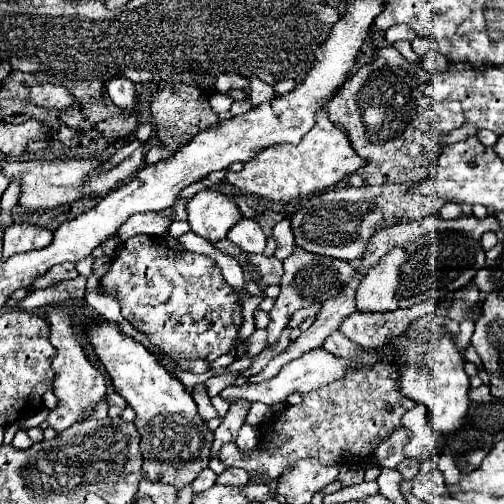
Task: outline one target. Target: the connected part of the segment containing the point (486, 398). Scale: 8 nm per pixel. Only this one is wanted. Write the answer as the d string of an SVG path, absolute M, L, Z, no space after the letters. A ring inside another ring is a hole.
M482 384L482 386L474 388L474 390L472 390L472 402L478 402L478 404L486 404L486 402L492 402L490 386Z

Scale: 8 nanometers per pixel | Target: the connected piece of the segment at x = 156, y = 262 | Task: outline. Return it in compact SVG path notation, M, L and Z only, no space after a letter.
M140 234L126 242L124 250L112 260L110 272L102 276L100 284L106 286L106 290L116 292L122 316L176 362L184 358L204 358L214 362L218 356L226 354L234 346L234 338L242 324L242 308L236 304L236 294L232 286L222 278L222 270L208 256L194 252L176 254L164 248L154 236Z

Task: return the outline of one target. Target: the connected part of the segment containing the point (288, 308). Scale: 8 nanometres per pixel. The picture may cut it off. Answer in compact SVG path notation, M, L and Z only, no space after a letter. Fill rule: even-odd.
M296 246L292 250L292 254L284 260L284 276L280 280L280 296L276 298L276 304L270 310L270 324L266 326L266 330L268 330L268 346L274 348L278 344L278 338L280 338L282 330L288 324L288 318L296 310L312 306L314 302L326 302L328 298L340 294L340 290L346 284L350 272L352 272L352 268L348 264L344 264L342 260L328 258L328 256L318 256L318 254L306 252L304 248Z

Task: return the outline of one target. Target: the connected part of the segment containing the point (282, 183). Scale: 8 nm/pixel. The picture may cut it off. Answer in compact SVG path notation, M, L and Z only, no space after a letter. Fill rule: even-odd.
M322 108L316 112L314 128L306 132L300 144L274 144L264 148L244 164L244 170L226 172L226 180L244 192L276 202L290 202L298 196L310 196L340 184L362 164L366 164L366 160L354 152L344 128L338 128L334 122L330 122L328 112Z

